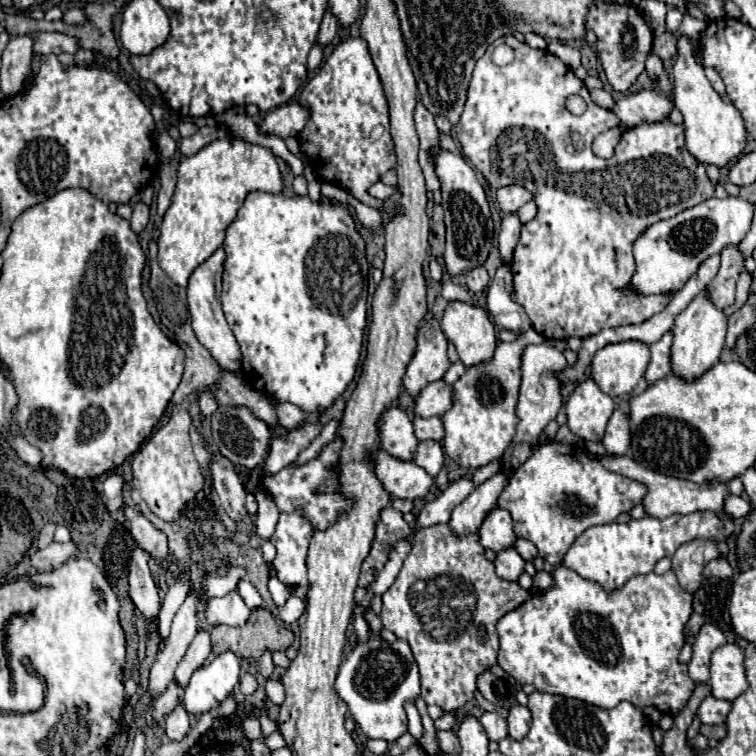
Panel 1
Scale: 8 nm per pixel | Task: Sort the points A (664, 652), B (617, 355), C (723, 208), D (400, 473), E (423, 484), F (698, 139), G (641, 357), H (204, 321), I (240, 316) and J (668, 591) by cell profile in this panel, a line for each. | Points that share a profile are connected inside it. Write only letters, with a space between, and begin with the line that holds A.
A J
B G
C
D E
F
H
I

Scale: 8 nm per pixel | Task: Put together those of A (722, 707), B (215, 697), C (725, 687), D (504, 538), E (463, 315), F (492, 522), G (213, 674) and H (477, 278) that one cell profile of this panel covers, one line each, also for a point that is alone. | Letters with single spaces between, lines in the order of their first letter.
A
B G
C
D F
E
H

